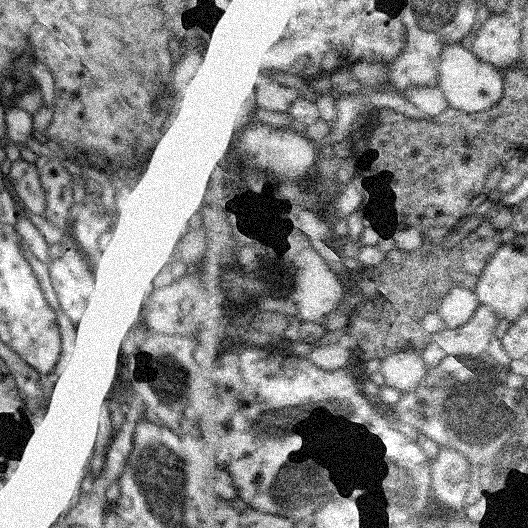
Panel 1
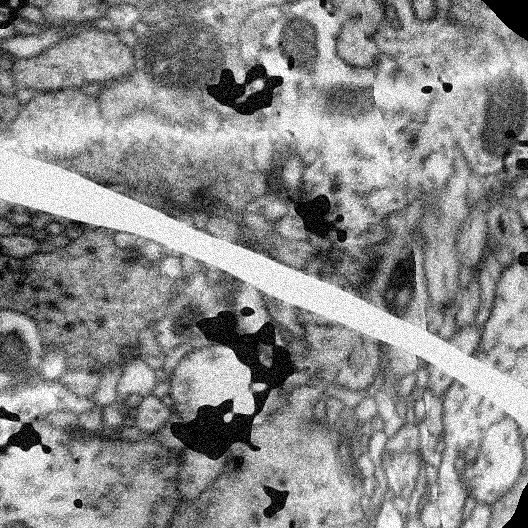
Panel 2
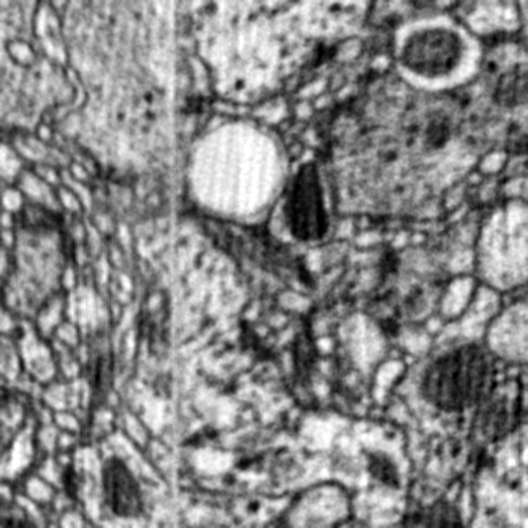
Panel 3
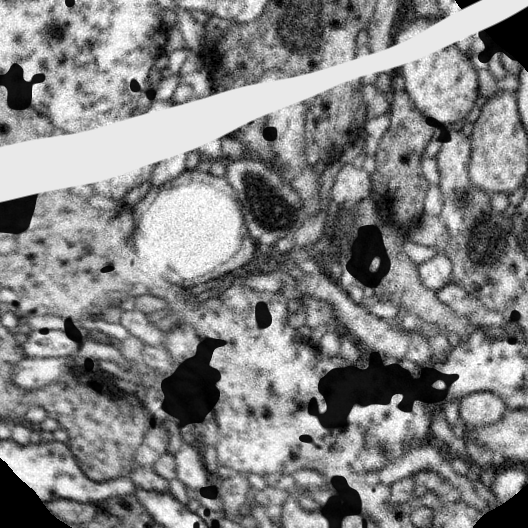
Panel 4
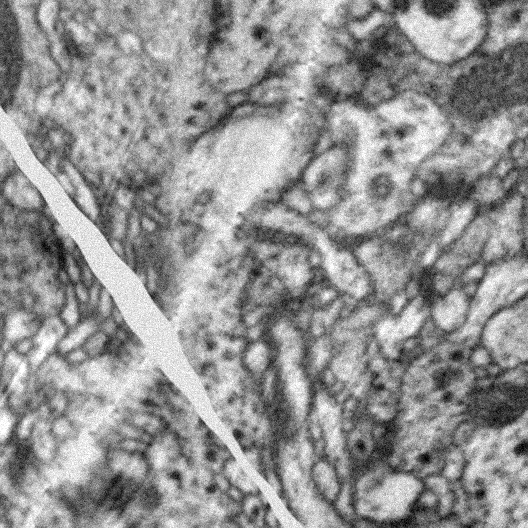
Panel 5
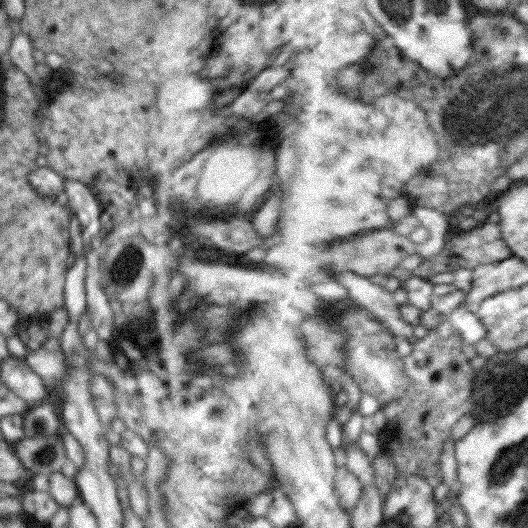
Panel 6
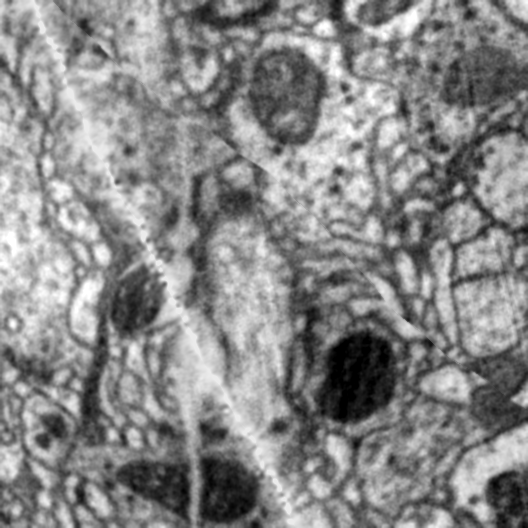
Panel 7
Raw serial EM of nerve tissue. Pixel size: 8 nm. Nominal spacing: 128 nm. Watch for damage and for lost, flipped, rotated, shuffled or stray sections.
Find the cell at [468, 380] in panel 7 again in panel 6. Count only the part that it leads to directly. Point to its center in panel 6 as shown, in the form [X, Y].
[377, 297]

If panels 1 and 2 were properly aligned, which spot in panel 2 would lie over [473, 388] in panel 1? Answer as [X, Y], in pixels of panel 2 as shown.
[185, 76]

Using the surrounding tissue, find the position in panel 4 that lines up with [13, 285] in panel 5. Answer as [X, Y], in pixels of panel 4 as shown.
[98, 445]

